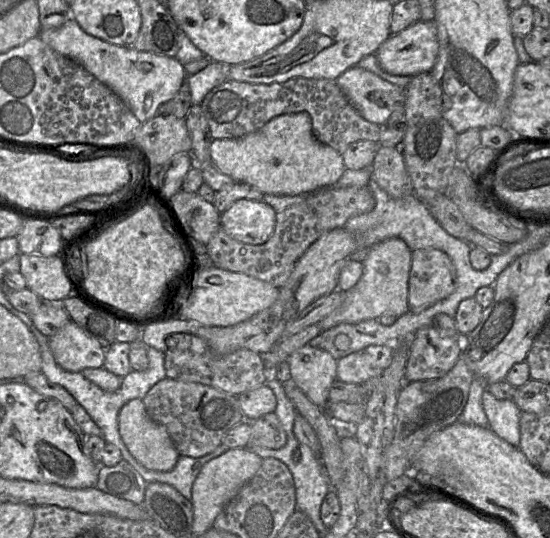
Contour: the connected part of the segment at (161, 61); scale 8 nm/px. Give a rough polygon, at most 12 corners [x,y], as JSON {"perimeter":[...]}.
{"perimeter":[[71,17],[38,36],[141,124],[187,77],[175,57],[108,43]]}

